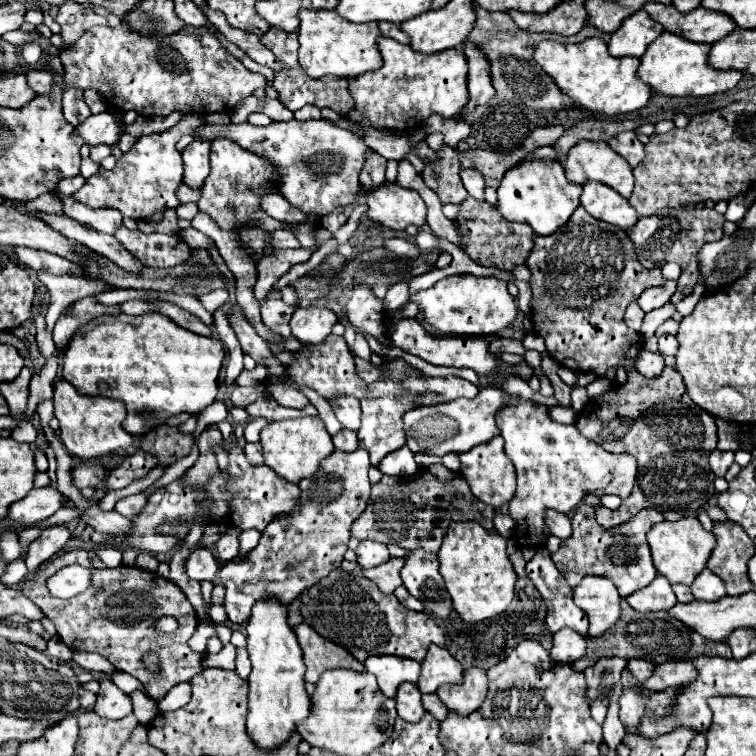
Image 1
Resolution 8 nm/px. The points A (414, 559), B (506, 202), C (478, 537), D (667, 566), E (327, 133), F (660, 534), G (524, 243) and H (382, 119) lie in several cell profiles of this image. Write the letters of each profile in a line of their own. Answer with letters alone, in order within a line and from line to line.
A
B
C
D F
E
G
H

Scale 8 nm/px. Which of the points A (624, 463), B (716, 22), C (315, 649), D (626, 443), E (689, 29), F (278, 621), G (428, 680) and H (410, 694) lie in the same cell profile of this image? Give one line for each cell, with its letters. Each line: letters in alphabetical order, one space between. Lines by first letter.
A
B E
C
D
F
G
H

